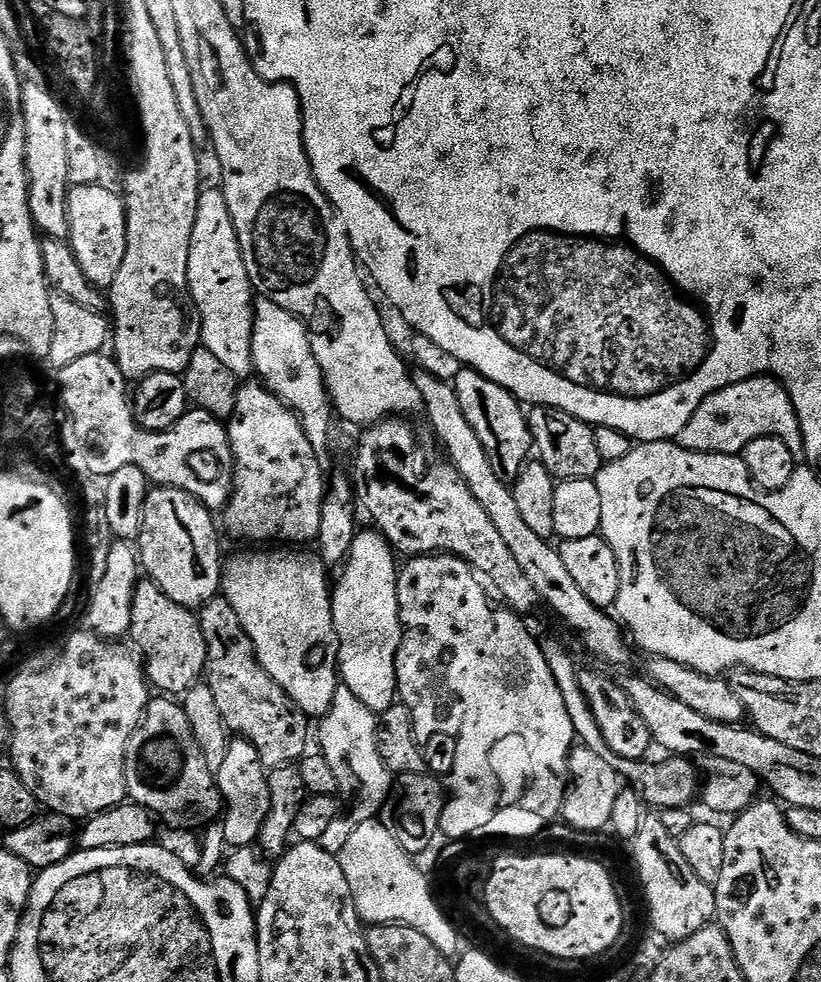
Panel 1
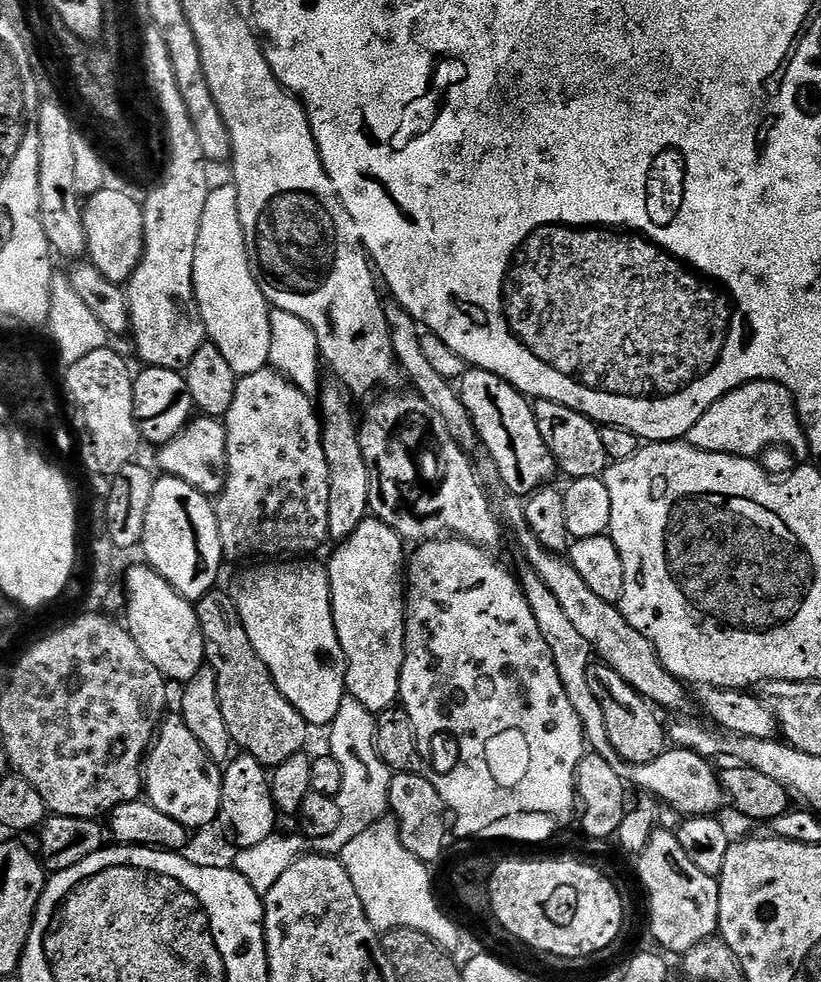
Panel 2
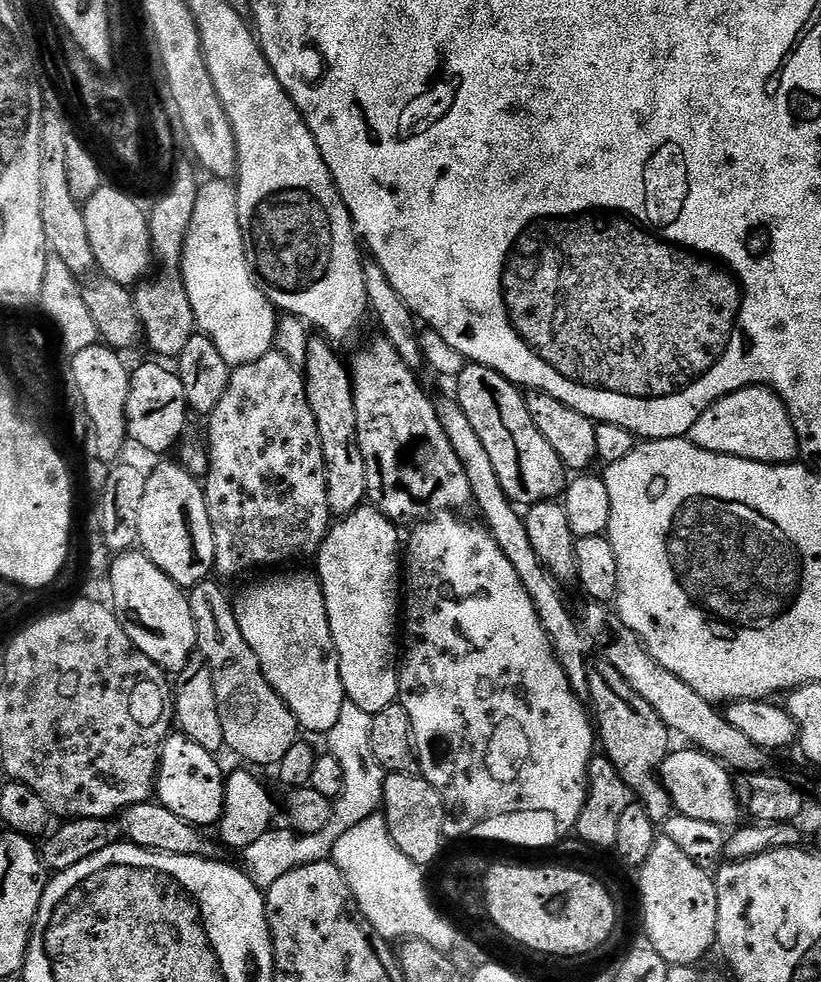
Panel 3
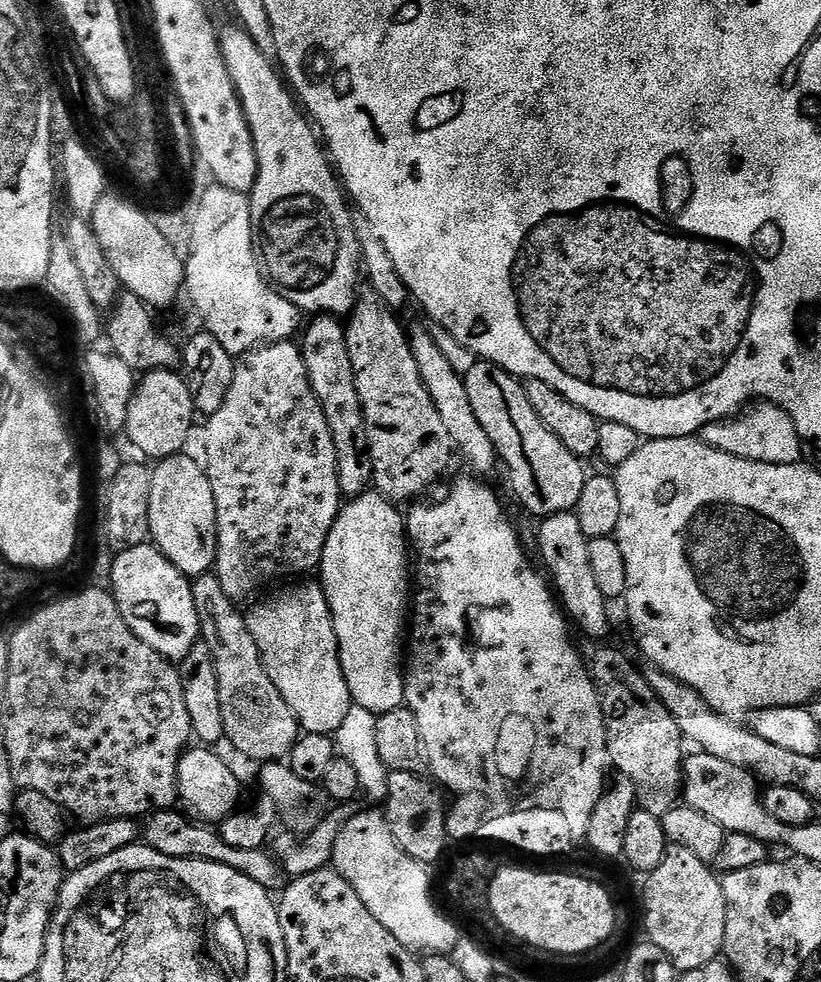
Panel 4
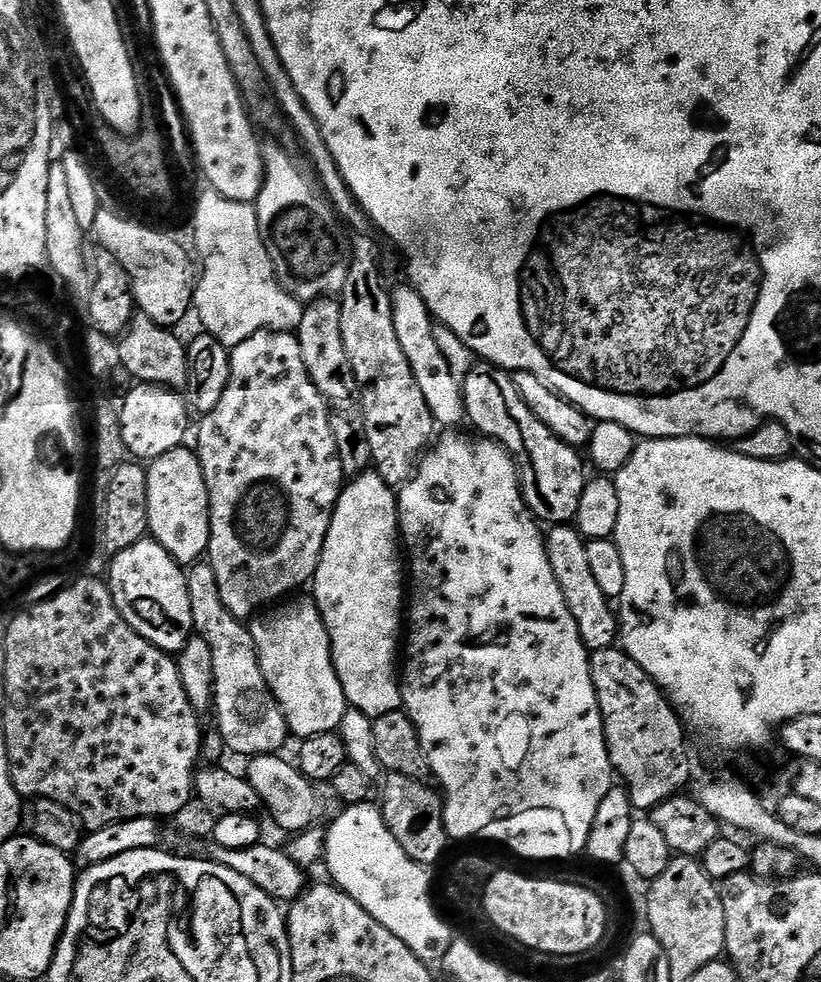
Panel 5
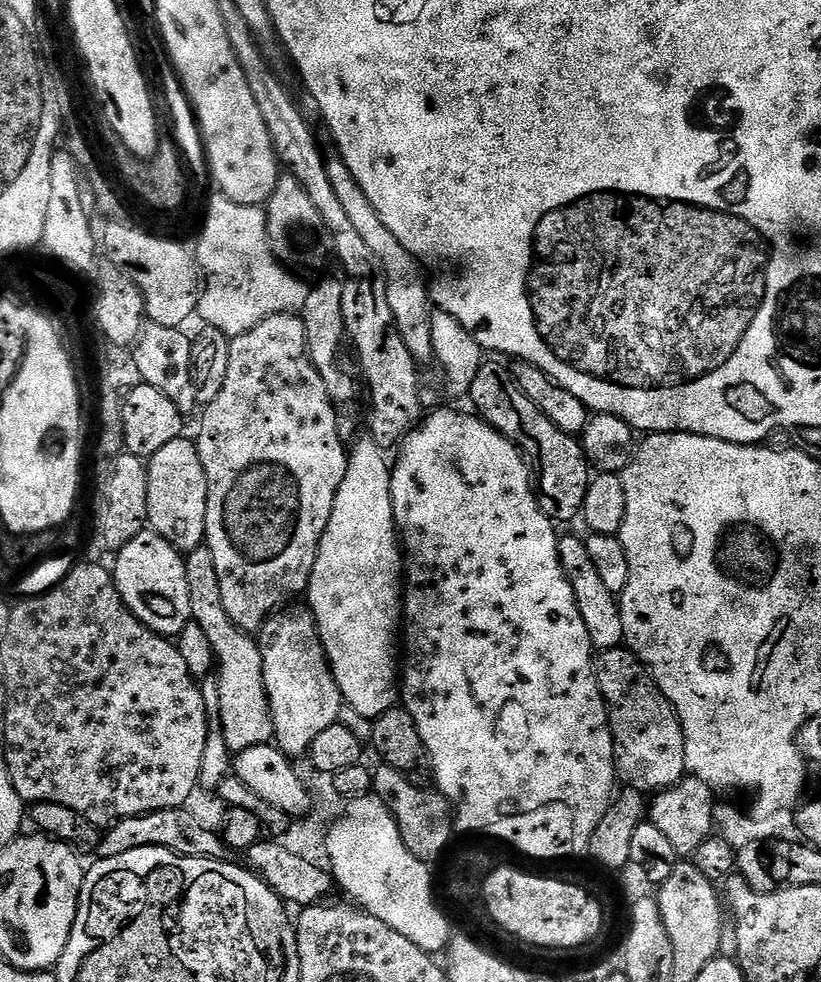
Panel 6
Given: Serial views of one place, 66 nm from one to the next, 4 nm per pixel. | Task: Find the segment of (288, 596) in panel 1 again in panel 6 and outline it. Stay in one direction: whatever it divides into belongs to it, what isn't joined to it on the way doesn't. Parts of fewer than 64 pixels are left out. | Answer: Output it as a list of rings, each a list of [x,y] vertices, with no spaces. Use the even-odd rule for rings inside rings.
[[[281,611],[264,621],[264,627],[258,633],[258,643],[275,743],[285,753],[304,754],[322,730],[339,721],[342,697],[328,667],[328,657],[324,654],[311,611],[288,611]]]

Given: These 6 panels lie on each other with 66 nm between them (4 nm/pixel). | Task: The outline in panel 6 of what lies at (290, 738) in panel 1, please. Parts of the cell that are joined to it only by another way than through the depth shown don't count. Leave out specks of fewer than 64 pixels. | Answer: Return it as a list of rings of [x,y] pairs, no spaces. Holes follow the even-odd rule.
[[[207,546],[196,548],[186,556],[186,578],[190,582],[190,606],[192,607],[192,619],[210,638],[210,646],[216,655],[218,676],[220,672],[220,717],[222,718],[222,730],[226,738],[226,746],[229,752],[239,754],[248,748],[259,744],[269,743],[273,739],[272,711],[268,705],[268,695],[264,685],[262,674],[262,654],[259,643],[249,633],[233,622],[230,614],[226,614],[226,606],[222,606],[222,586],[218,582],[218,570],[214,570],[214,554],[210,554]]]

